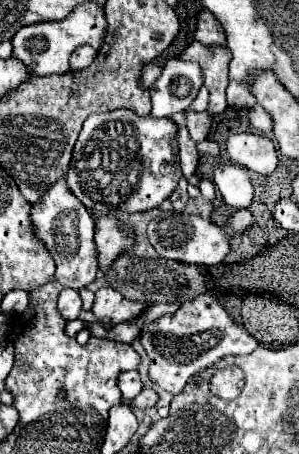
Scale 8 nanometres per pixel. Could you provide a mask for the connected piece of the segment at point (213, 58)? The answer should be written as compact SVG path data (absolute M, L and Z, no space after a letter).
M192 42L180 56L182 60L192 60L202 66L204 72L204 86L210 92L208 114L224 112L224 90L230 82L228 78L228 64L230 64L230 50L226 46L202 46L200 42Z

